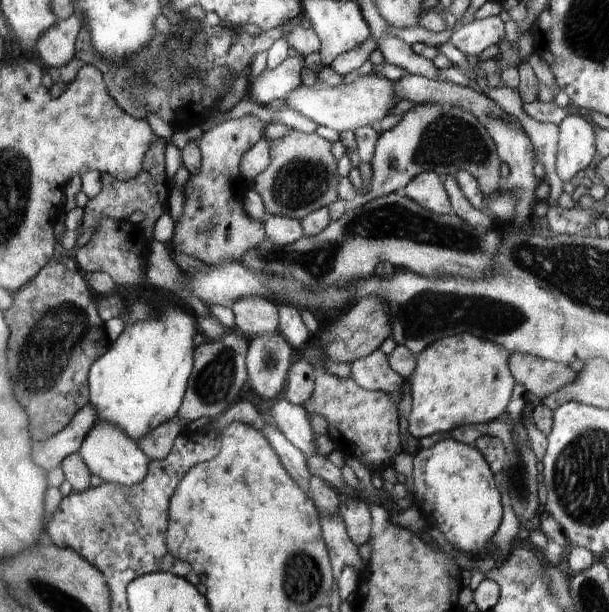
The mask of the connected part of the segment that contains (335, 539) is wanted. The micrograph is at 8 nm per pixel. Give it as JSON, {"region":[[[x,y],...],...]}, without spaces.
{"region":[[[320,515],[321,528],[324,530],[325,543],[328,545],[329,557],[333,561],[332,570],[334,570],[334,589],[340,573],[345,566],[353,566],[355,569],[362,570],[366,562],[361,560],[356,546],[347,533],[347,526],[343,518],[338,515],[325,517]]]}

